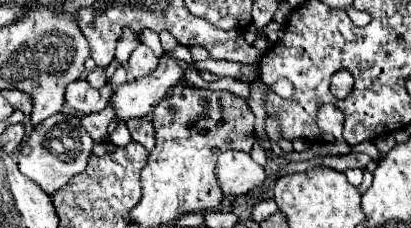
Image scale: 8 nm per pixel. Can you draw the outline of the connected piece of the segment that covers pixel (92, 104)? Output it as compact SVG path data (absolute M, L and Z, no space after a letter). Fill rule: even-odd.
M120 66L106 85L100 87L100 89L88 85L86 79L72 81L72 85L68 85L68 89L66 89L66 103L74 111L78 111L80 115L98 113L98 111L102 111L106 107L112 93L127 82L127 77L126 69Z

